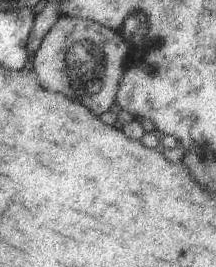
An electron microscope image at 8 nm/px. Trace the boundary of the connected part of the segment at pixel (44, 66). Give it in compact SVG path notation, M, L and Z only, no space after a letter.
M60 16L55 26L45 34L30 66L35 68L45 90L63 92L67 98L81 102L97 116L107 112L117 96L117 90L126 70L125 58L129 44L119 32L109 30L94 20Z

